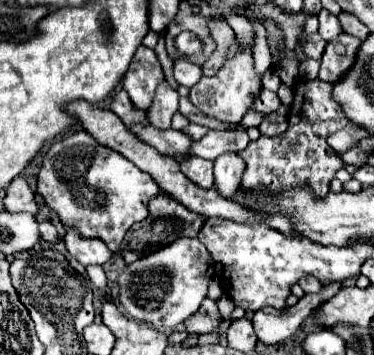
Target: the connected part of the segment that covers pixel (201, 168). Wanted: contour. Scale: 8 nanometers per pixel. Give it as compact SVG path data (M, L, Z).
M187 158L185 162L181 162L181 172L195 182L201 188L211 188L213 186L213 170L211 170L213 162L205 160L205 158Z

